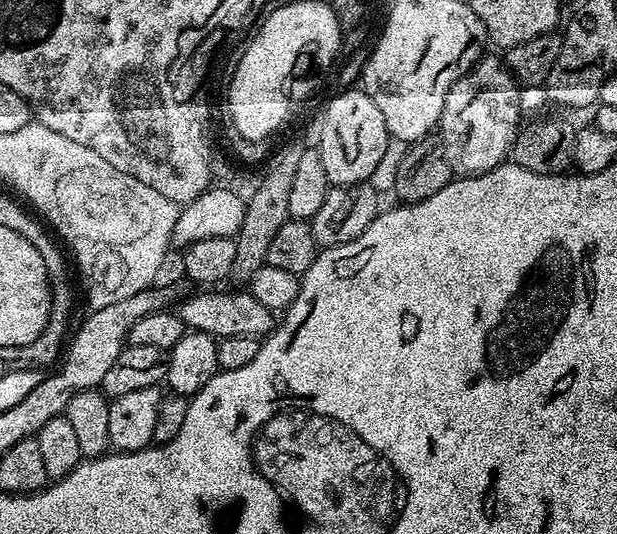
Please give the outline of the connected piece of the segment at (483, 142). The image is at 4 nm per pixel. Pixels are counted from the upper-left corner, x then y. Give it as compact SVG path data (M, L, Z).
M470 97L464 111L458 109L456 113L442 113L436 129L439 134L442 132L442 154L448 159L454 175L491 173L507 160L514 143L514 134L498 121L498 117L494 117L494 113L490 113L490 105L486 105L486 101L478 101L478 97Z

